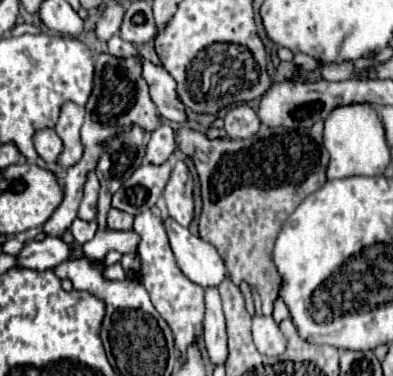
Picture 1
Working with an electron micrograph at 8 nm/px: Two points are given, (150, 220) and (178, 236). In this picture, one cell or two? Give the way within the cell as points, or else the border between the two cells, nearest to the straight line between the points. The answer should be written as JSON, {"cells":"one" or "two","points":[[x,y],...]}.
{"cells":"two","points":[[164,215],[163,223],[166,229],[166,236],[169,238],[170,248],[173,250],[173,255],[179,269],[185,274],[185,277],[201,286]]}

